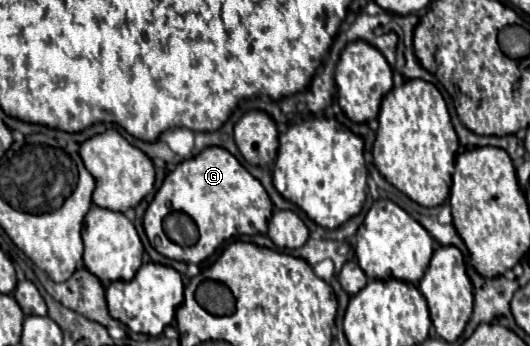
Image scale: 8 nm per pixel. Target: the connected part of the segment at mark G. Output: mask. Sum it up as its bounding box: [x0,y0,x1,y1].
[144,146,272,264]

